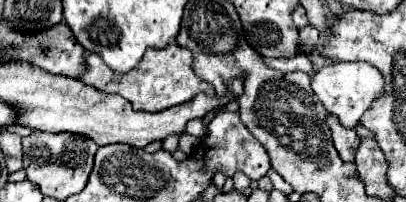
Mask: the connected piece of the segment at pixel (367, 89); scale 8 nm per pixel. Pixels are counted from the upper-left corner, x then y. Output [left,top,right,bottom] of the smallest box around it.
[312,63,382,129]

